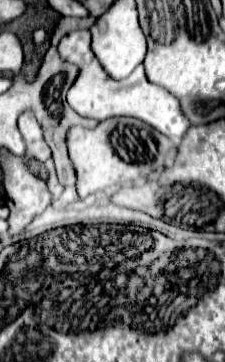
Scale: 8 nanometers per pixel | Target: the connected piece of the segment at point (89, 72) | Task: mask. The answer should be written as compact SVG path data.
M81 29L81 31L71 31L67 33L59 45L59 55L61 59L73 63L79 67L79 75L75 79L75 83L71 85L71 89L67 91L67 103L83 117L93 117L97 121L105 121L109 117L119 117L119 115L127 115L127 117L137 117L145 123L149 123L151 127L155 127L157 131L161 131L163 135L167 135L175 145L181 141L181 137L185 135L185 131L189 129L189 119L185 119L179 101L163 87L151 83L145 77L143 65L135 67L135 71L127 77L127 79L111 79L105 69L99 65L97 57L93 55L93 51L89 49L89 31Z

